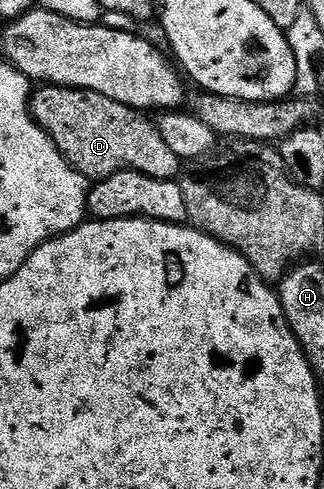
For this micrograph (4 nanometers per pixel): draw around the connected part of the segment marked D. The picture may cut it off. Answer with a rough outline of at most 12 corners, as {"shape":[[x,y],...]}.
{"shape":[[44,85],[36,124],[89,181],[176,179],[182,161],[147,114]]}

